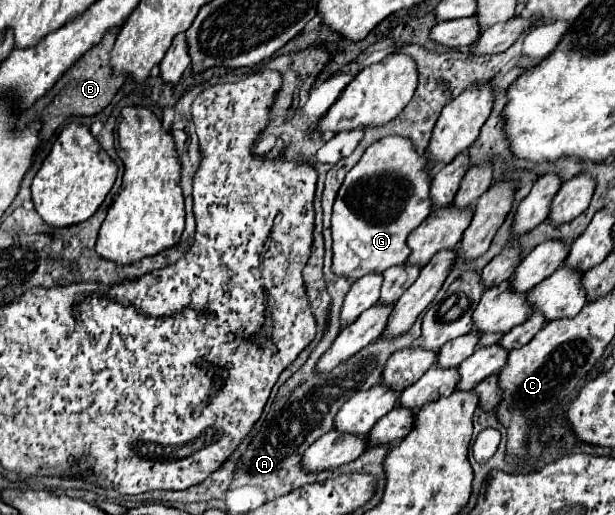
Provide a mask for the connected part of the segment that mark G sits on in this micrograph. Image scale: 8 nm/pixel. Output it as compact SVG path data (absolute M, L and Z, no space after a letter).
M383 137L381 141L367 147L359 163L347 173L331 217L331 233L333 233L333 273L351 281L361 279L367 273L383 273L389 267L403 265L409 247L409 233L423 223L423 219L431 213L429 199L429 173L425 169L427 159L419 155L411 141L405 137Z

